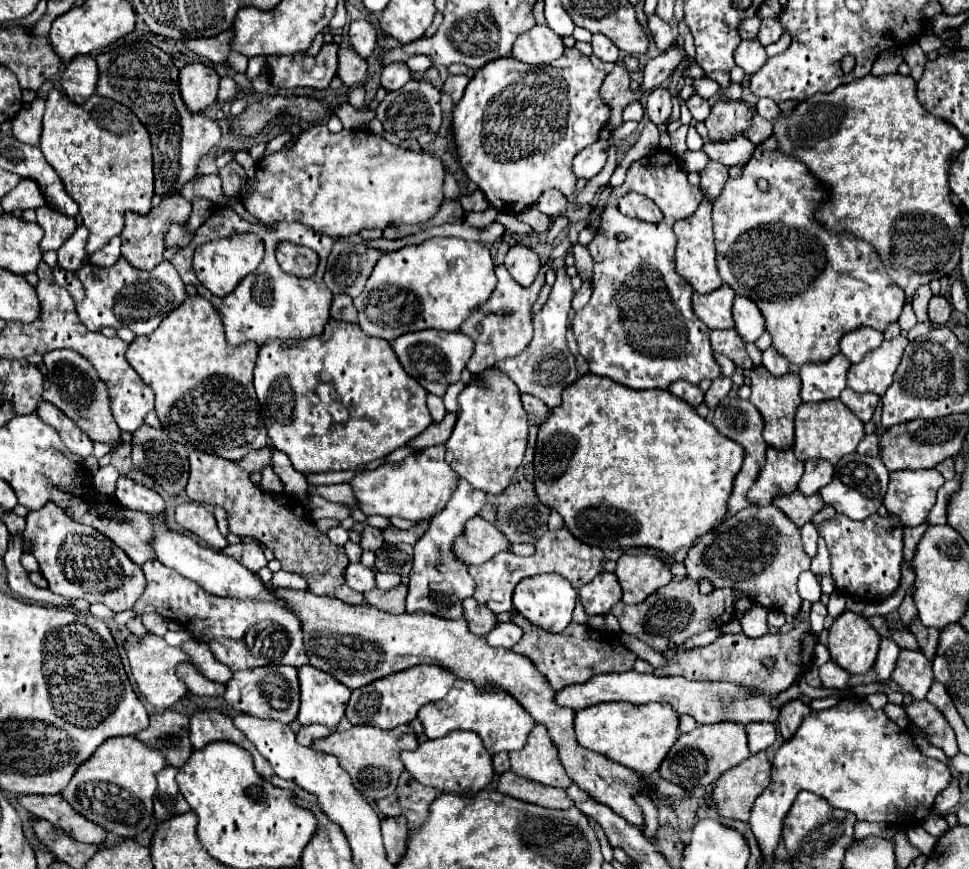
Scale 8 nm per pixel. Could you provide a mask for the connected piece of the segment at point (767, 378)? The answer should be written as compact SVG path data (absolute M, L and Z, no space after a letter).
M754 367L750 371L750 401L756 405L756 409L762 413L766 427L764 427L764 439L770 447L778 447L778 449L788 449L794 443L794 415L798 405L802 403L800 399L800 379L796 373L786 373L782 377L774 377L770 375L770 371L766 371L766 367Z

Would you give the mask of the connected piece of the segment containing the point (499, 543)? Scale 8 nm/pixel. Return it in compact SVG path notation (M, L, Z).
M482 517L470 519L466 523L466 531L462 539L456 539L454 545L458 559L470 565L484 563L492 555L508 549L510 549L510 541L506 539L506 535L502 535L502 531L498 531L492 523L484 521Z

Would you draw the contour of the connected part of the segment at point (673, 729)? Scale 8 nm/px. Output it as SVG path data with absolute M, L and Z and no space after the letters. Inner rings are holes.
M598 703L576 713L576 739L582 747L598 751L640 775L654 773L670 747L678 739L678 713L668 703L632 705L632 703Z

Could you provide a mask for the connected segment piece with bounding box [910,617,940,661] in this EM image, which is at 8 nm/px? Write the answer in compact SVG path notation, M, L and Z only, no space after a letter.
M918 617L912 619L912 623L910 623L910 631L914 631L914 635L916 635L918 643L920 643L922 653L932 661L932 659L934 659L936 645L938 645L938 635L940 635L940 631L938 631L938 629L930 629L930 627L924 627L924 625L920 623Z

